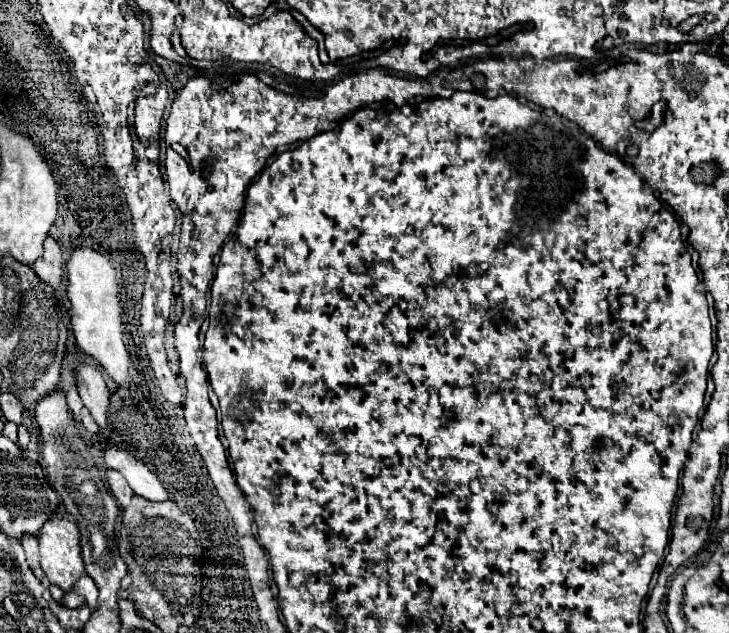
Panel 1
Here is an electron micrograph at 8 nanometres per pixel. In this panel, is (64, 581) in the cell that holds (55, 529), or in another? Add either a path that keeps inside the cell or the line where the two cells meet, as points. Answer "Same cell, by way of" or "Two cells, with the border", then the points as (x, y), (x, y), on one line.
Same cell, by way of (57, 578)

